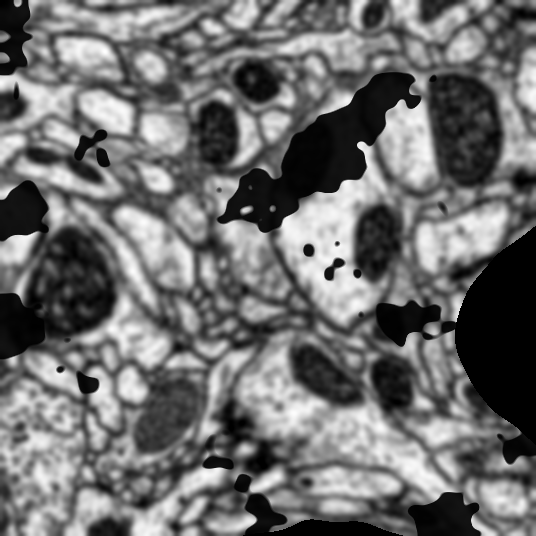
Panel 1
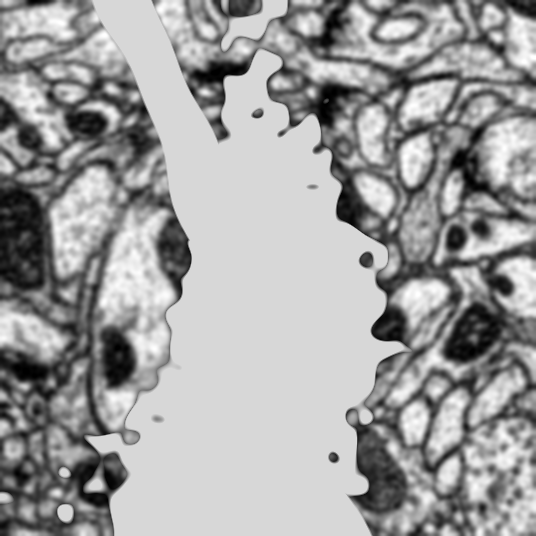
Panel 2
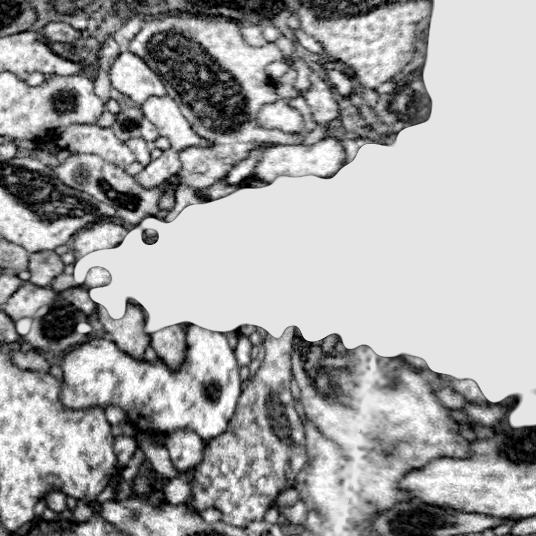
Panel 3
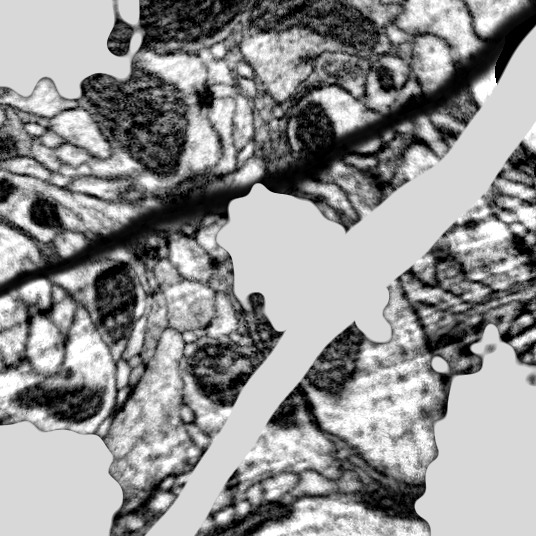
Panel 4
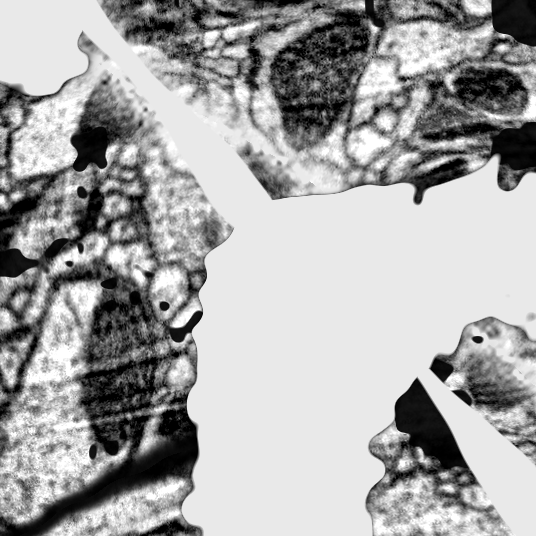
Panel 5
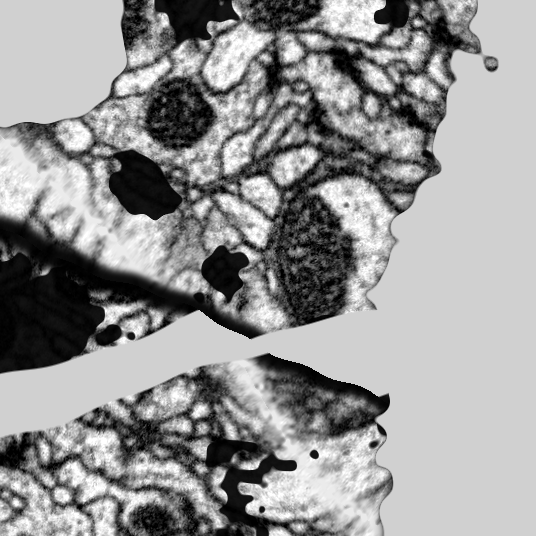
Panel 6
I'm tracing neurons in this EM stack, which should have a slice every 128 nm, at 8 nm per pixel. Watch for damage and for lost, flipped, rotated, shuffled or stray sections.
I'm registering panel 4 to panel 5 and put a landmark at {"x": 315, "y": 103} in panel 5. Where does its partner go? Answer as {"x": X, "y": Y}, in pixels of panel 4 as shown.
{"x": 143, "y": 130}

